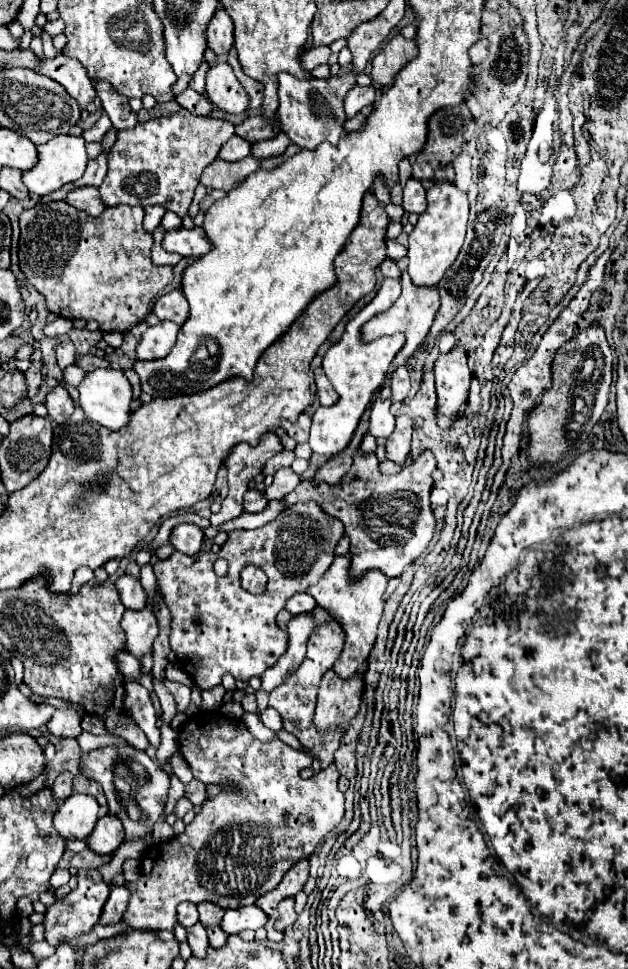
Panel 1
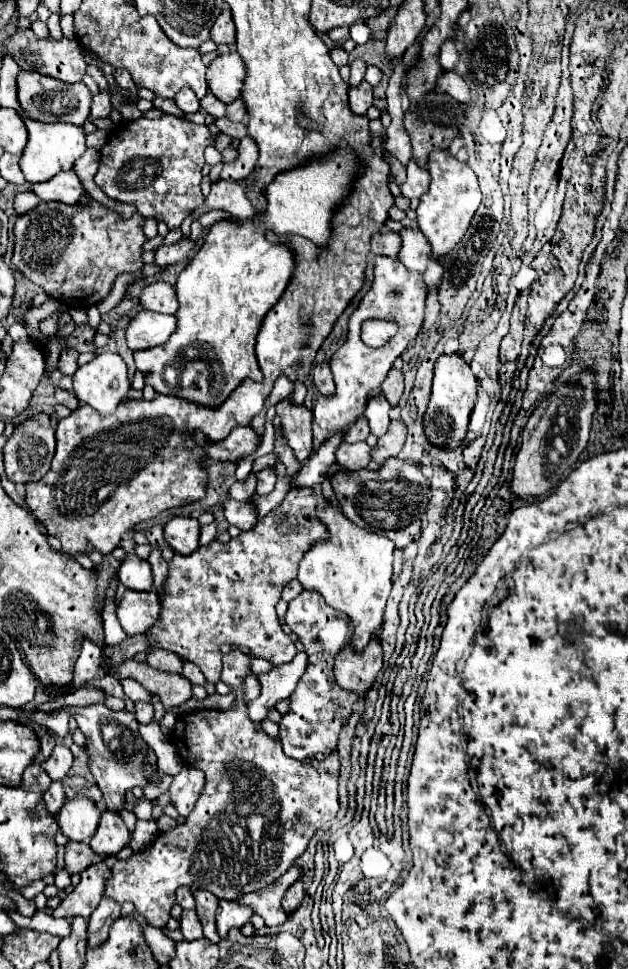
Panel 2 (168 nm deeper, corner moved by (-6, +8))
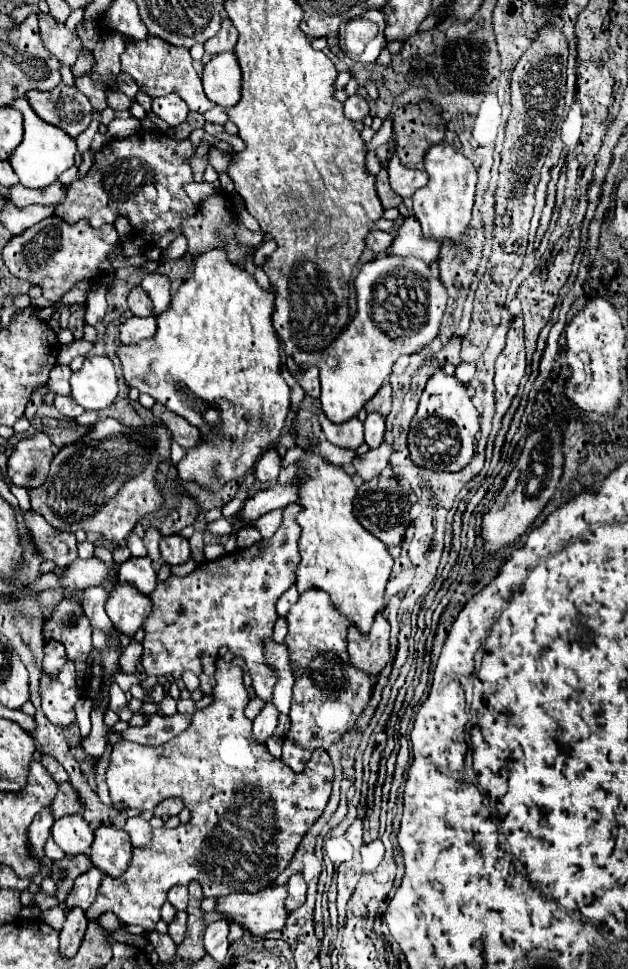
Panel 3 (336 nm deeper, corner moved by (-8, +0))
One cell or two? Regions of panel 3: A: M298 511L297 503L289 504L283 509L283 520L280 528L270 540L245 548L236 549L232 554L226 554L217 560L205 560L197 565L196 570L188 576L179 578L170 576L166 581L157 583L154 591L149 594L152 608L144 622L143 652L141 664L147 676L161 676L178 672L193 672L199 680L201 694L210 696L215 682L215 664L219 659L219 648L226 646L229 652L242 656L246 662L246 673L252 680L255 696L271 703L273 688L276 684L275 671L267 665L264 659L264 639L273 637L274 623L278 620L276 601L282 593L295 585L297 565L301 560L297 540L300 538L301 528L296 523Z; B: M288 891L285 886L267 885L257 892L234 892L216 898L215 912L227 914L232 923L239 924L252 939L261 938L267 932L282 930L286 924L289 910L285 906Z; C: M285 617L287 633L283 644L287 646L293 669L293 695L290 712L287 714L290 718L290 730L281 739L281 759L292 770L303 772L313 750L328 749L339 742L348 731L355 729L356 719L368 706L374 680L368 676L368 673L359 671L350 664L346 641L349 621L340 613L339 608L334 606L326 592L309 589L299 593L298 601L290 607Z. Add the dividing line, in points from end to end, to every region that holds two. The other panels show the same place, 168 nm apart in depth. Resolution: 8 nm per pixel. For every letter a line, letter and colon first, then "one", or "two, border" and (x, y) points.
A: one
B: one
C: one

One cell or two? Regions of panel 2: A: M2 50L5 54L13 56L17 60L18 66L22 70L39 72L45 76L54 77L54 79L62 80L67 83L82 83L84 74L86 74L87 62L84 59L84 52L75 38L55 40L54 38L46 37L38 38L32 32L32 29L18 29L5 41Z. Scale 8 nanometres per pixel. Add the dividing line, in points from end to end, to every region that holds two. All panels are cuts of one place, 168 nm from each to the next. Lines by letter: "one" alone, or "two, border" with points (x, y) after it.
A: one

